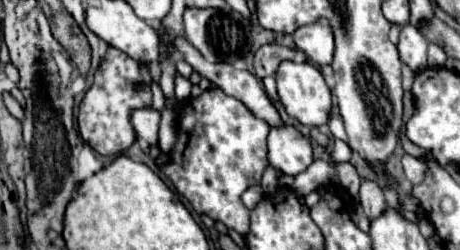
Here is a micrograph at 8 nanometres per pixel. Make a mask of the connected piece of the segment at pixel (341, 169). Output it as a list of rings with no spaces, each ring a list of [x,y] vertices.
[[[335,163],[335,173],[339,177],[339,183],[341,187],[357,199],[359,195],[359,187],[361,187],[361,177],[357,173],[357,169],[351,165],[351,163]]]

